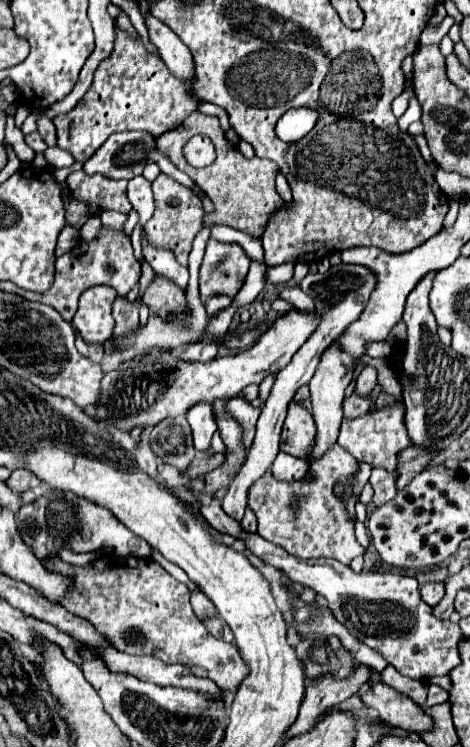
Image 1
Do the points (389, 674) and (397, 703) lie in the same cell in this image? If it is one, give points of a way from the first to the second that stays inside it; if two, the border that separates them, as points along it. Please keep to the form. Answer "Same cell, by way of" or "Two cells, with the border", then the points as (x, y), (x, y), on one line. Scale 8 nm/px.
Two cells, with the border (381, 681), (423, 707)

